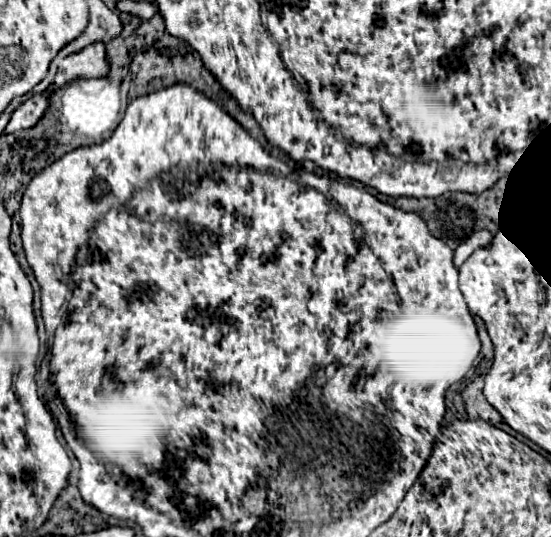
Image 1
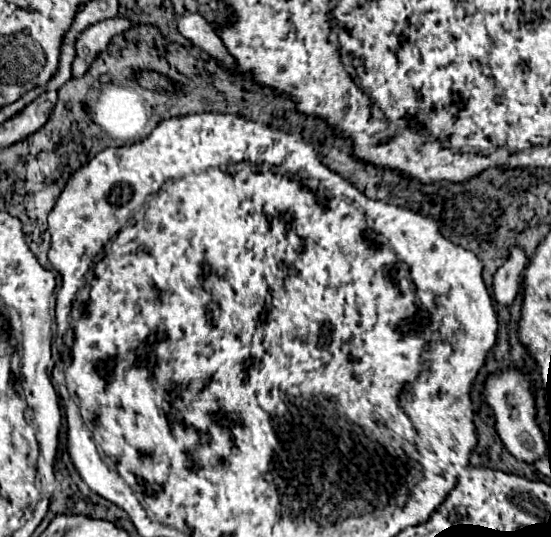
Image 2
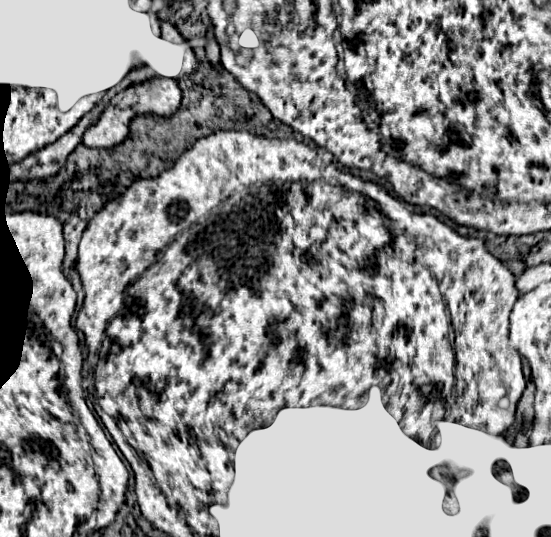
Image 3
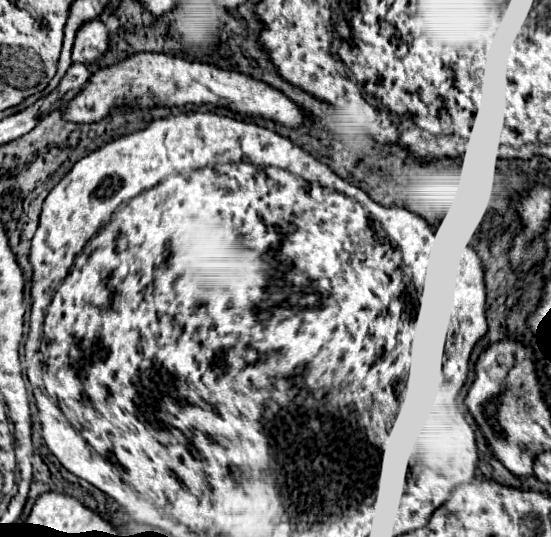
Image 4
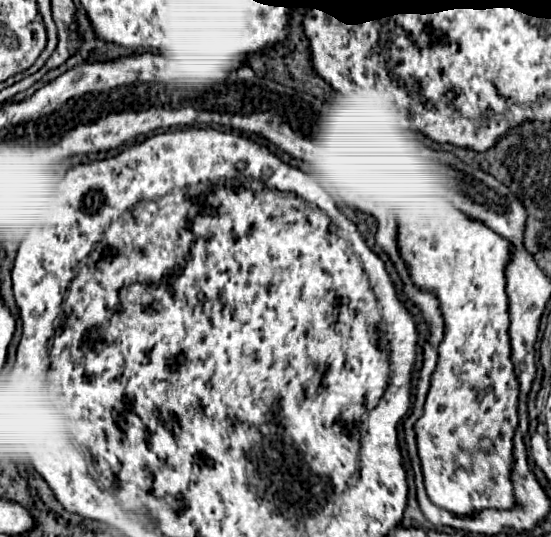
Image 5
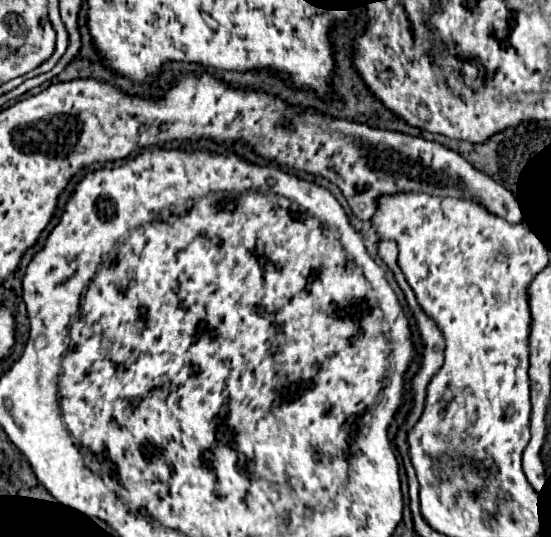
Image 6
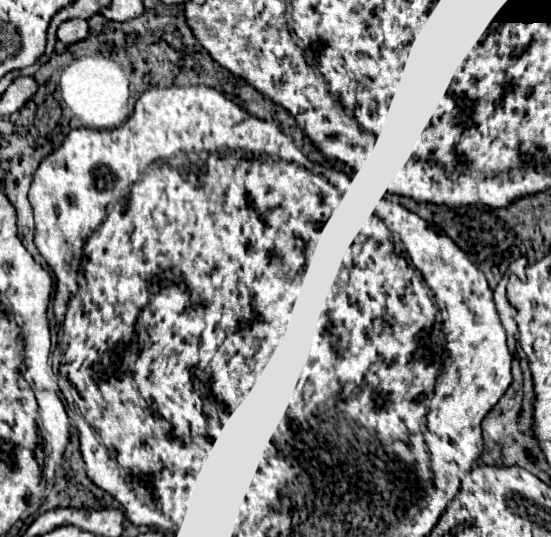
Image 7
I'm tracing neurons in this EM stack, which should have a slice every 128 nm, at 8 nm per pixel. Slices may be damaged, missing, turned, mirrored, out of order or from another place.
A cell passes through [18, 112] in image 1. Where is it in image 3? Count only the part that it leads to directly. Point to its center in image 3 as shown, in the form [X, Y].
[162, 97]

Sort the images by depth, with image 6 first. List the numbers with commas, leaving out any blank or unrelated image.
6, 5, 4, 2, 7, 1, 3

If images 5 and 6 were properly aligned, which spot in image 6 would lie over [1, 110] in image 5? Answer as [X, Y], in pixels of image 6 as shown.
[14, 109]

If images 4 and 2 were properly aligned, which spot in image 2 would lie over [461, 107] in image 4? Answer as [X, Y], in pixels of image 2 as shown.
[484, 104]

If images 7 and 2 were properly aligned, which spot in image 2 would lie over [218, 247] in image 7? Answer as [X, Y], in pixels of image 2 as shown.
[234, 253]

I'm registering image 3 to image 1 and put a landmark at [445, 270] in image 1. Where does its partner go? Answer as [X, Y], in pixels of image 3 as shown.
[498, 303]

